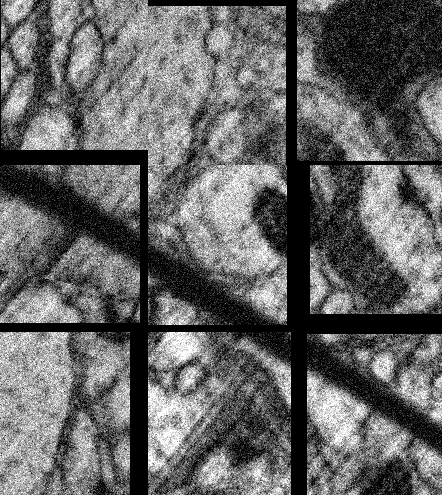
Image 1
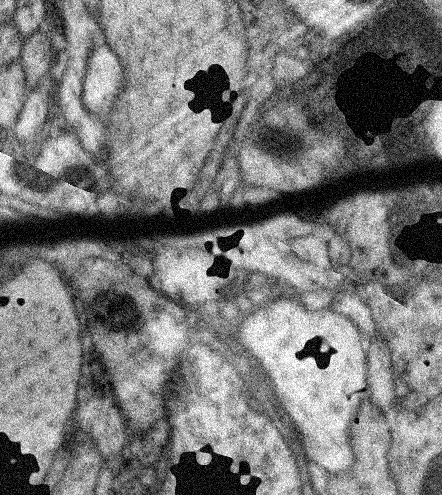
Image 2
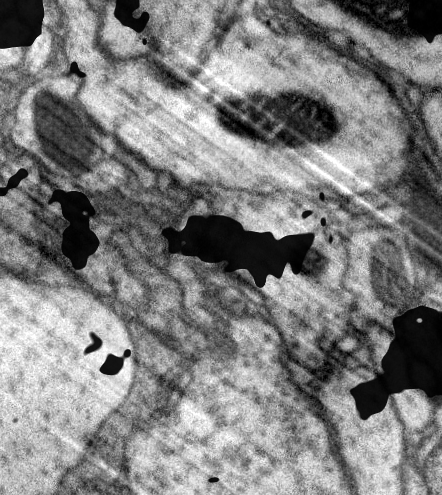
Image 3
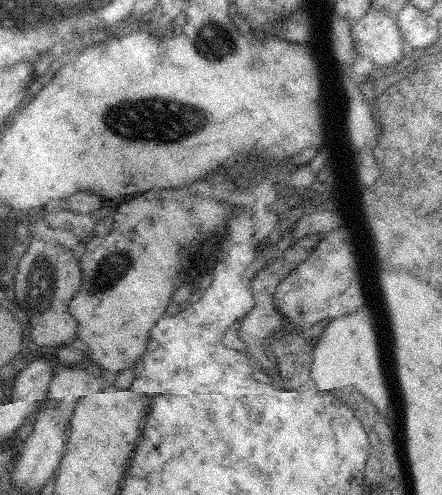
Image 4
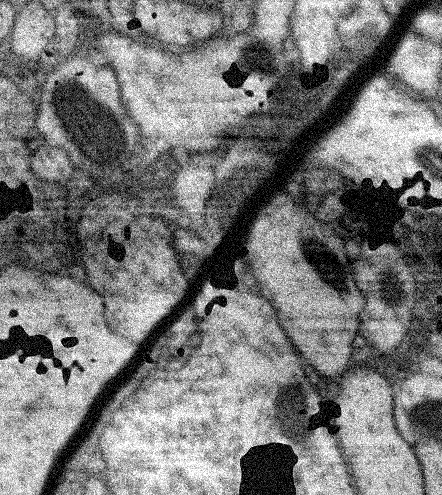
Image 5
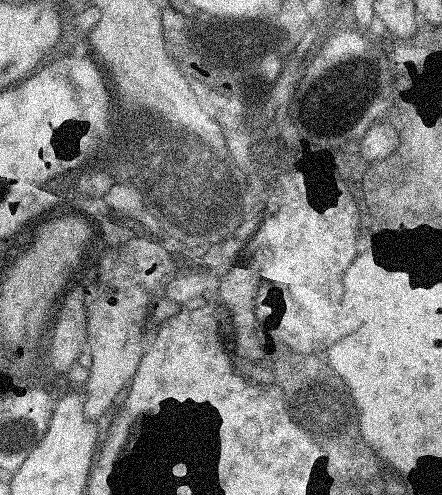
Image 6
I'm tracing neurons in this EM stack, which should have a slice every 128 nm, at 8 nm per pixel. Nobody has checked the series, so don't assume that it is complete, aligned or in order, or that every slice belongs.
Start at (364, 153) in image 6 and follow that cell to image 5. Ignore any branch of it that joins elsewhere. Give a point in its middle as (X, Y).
(53, 165)

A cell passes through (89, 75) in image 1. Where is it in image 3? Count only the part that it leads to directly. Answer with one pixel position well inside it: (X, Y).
(122, 35)

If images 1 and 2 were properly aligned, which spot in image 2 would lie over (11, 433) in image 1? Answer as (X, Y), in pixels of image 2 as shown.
(16, 421)

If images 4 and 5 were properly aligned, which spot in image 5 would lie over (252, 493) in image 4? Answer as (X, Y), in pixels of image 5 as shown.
(225, 490)

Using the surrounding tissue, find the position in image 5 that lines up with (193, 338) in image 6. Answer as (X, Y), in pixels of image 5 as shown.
(245, 321)

